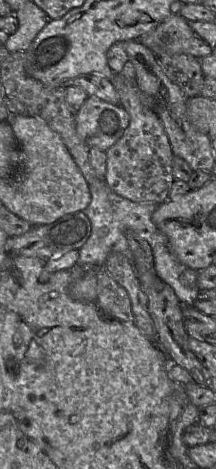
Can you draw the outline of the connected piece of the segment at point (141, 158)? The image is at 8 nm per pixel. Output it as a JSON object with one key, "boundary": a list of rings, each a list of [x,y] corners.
{"boundary":[[[122,74],[110,80],[120,98],[120,105],[128,112],[130,123],[122,137],[106,153],[105,182],[117,195],[136,203],[160,205],[168,200],[173,177],[173,153],[168,136],[156,111],[145,106],[133,81]]]}

